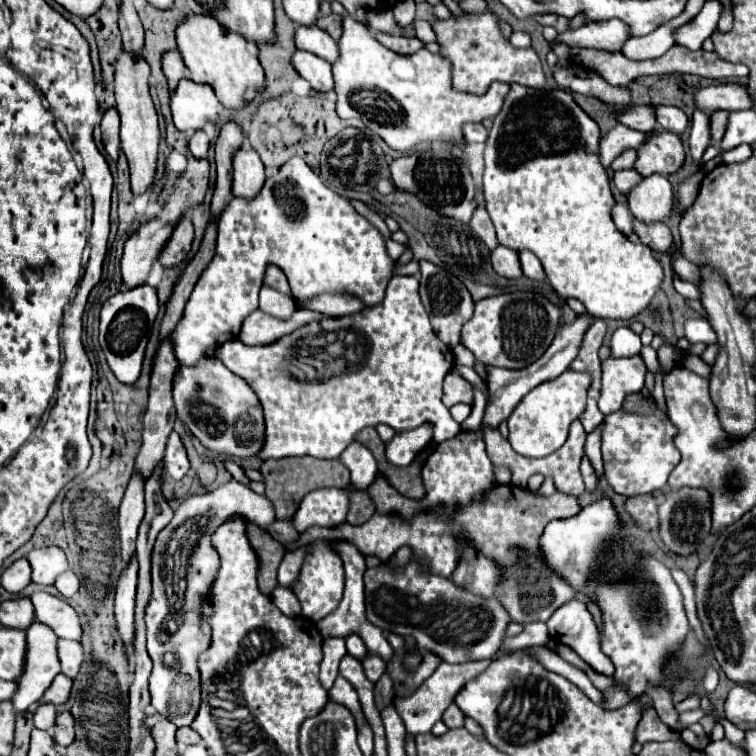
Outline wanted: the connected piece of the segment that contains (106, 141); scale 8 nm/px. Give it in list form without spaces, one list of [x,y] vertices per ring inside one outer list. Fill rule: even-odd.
[[[109,107],[101,119],[101,131],[103,131],[103,145],[105,151],[113,161],[117,161],[119,155],[119,113],[115,107]]]

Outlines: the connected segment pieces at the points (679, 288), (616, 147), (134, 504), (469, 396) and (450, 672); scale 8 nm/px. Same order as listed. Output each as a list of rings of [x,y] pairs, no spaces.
[[[677,273],[673,275],[673,287],[675,287],[675,291],[677,291],[679,295],[683,295],[685,299],[699,299],[699,297],[701,297],[699,287],[693,285],[693,283],[685,283],[685,281],[681,281],[681,277],[679,277]]]
[[[618,124],[608,134],[601,137],[601,143],[599,143],[599,161],[601,161],[601,165],[607,169],[611,165],[611,161],[621,151],[625,151],[629,147],[637,149],[647,137],[649,137],[647,133],[641,133],[641,131]]]
[[[133,475],[125,491],[123,503],[119,507],[119,539],[121,539],[121,555],[125,565],[135,555],[135,539],[137,539],[137,529],[143,515],[145,515],[143,479],[139,475]]]
[[[455,369],[445,377],[443,385],[443,405],[453,407],[457,403],[471,403],[473,401],[473,387],[469,381],[459,377]]]
[[[491,659],[485,661],[469,661],[469,663],[459,663],[459,665],[451,665],[451,663],[441,663],[435,673],[407,699],[395,697],[395,707],[401,715],[403,723],[408,733],[417,735],[417,733],[429,733],[431,727],[441,719],[443,711],[453,703],[455,695],[459,693],[459,689],[473,677],[477,677],[487,665],[491,663]]]

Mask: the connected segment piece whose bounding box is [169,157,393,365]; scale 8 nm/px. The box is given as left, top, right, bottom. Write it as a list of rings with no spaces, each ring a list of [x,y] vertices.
[[[299,157],[289,159],[273,177],[269,177],[251,201],[235,197],[219,217],[219,237],[213,261],[205,267],[193,293],[185,305],[183,317],[171,333],[173,355],[179,363],[195,365],[207,349],[215,349],[229,339],[235,339],[241,331],[243,319],[257,309],[257,295],[263,285],[267,265],[277,265],[291,285],[297,299],[305,301],[321,293],[351,293],[363,299],[367,307],[379,305],[385,297],[385,287],[391,279],[393,261],[387,255],[385,239],[363,215],[359,215],[351,203],[331,191]]]

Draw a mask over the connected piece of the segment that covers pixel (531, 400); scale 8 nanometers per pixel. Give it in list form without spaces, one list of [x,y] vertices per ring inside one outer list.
[[[567,369],[561,377],[537,385],[529,395],[521,399],[509,417],[509,443],[525,457],[545,457],[557,451],[569,433],[569,425],[583,413],[589,379],[585,373]]]

